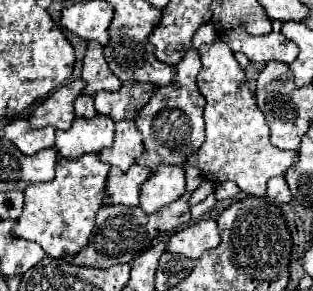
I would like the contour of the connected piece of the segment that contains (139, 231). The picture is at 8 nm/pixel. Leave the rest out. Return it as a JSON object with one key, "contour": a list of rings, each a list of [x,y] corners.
{"contour":[[[185,165],[185,179],[187,179],[185,195],[153,215],[147,215],[141,207],[103,205],[97,213],[97,223],[95,223],[95,229],[91,231],[89,243],[73,257],[73,263],[85,265],[85,267],[99,267],[99,269],[109,269],[119,263],[131,263],[139,253],[143,253],[143,249],[147,249],[151,245],[151,241],[159,233],[167,233],[167,231],[173,231],[181,225],[187,225],[191,221],[189,199],[191,199],[191,193],[203,183],[203,177],[201,177],[199,169]]]}

